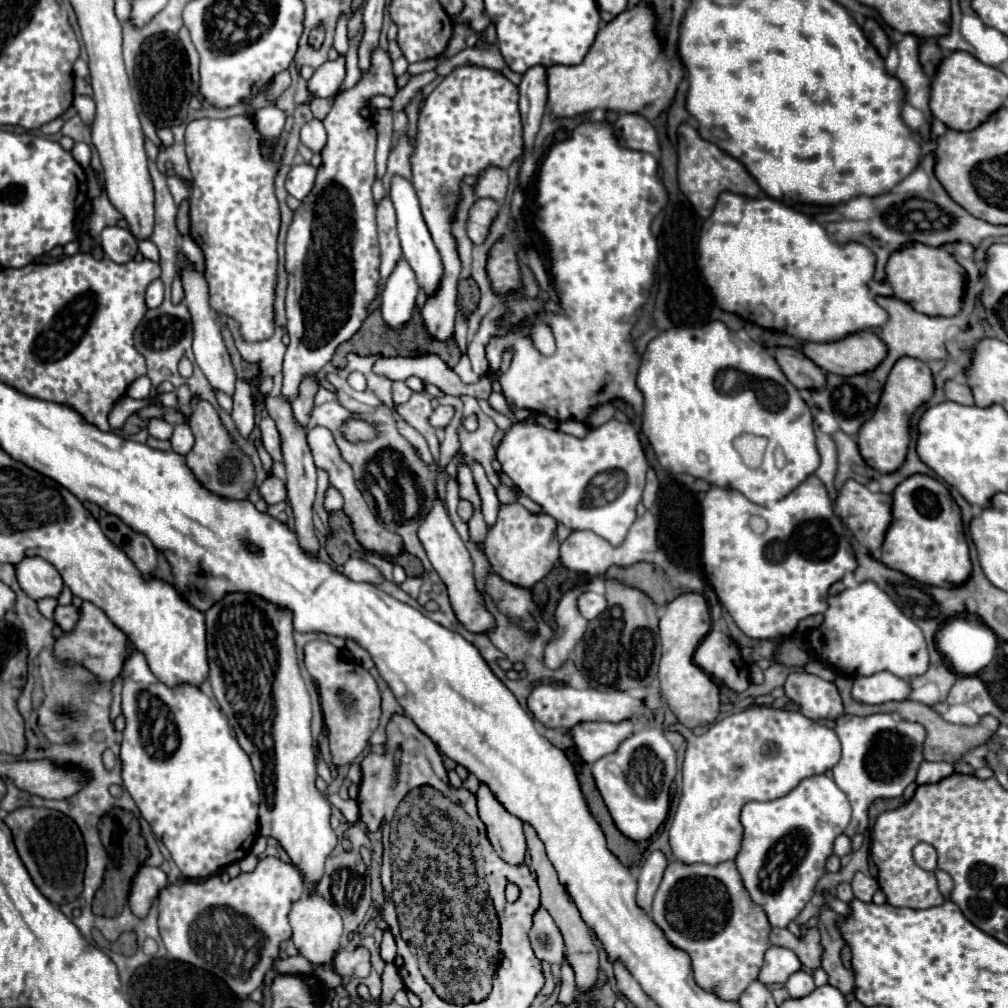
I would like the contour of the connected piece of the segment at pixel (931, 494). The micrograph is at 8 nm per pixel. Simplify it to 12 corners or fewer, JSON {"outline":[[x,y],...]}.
{"outline":[[940,481],[894,489],[880,561],[956,587],[972,565],[960,509]]}

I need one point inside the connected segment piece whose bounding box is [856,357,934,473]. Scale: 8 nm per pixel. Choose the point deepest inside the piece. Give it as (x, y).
(883, 441)

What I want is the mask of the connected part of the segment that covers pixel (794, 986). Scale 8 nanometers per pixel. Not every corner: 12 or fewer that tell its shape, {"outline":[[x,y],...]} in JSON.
{"outline":[[796,971],[784,987],[790,997],[798,999],[812,993],[810,973]]}

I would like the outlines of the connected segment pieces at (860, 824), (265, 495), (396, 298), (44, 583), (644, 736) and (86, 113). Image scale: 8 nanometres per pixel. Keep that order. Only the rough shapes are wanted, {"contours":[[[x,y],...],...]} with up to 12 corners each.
{"contours":[[[878,713],[842,715],[832,769],[852,805],[848,837],[874,799],[900,797],[926,731]],[[274,475],[258,487],[266,505],[286,499],[286,487]],[[400,259],[382,293],[388,327],[414,313],[418,285]],[[42,557],[16,565],[22,591],[36,601],[58,597],[60,573]],[[640,727],[592,763],[616,823],[646,841],[668,815],[676,753]],[[84,95],[76,97],[76,109],[90,125],[92,101]]]}

